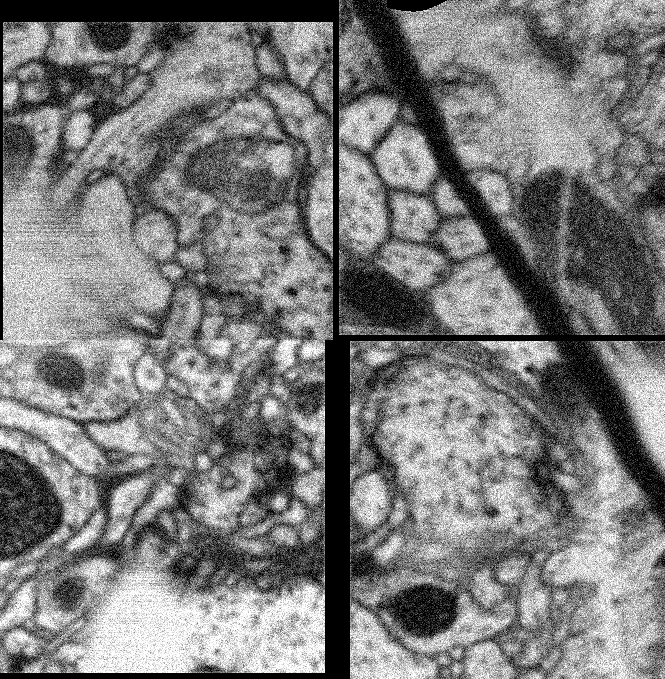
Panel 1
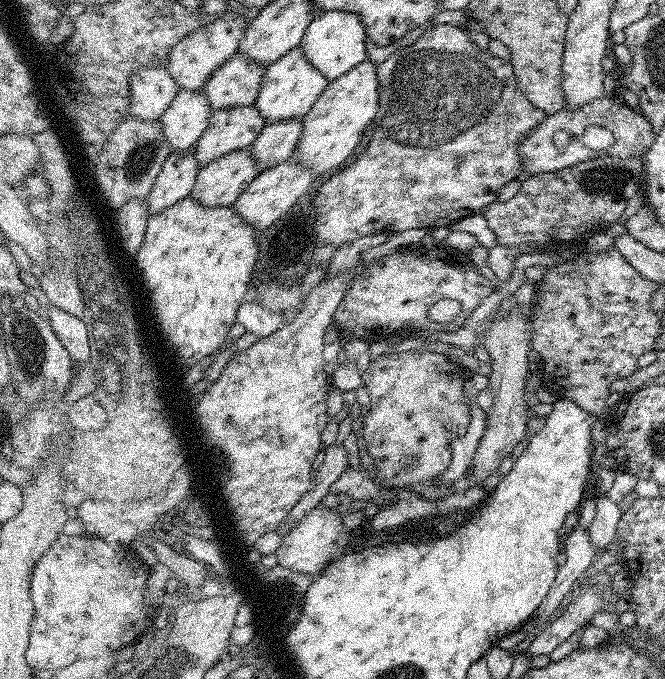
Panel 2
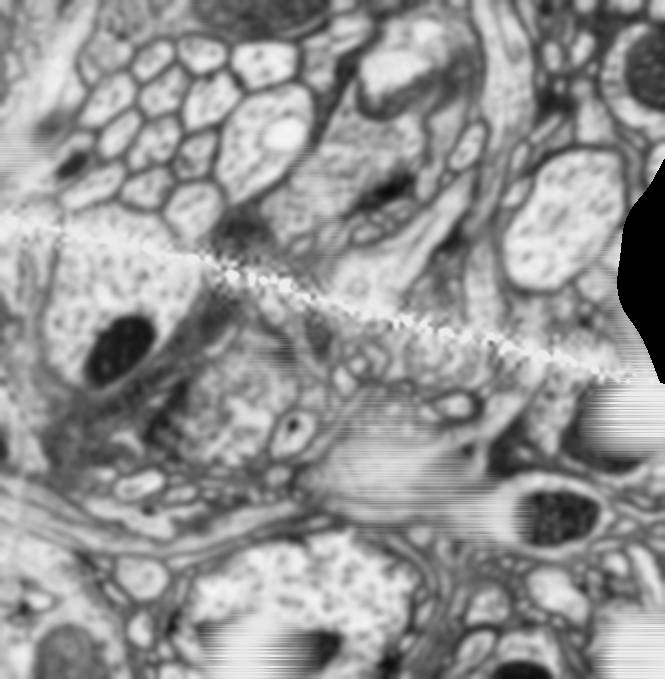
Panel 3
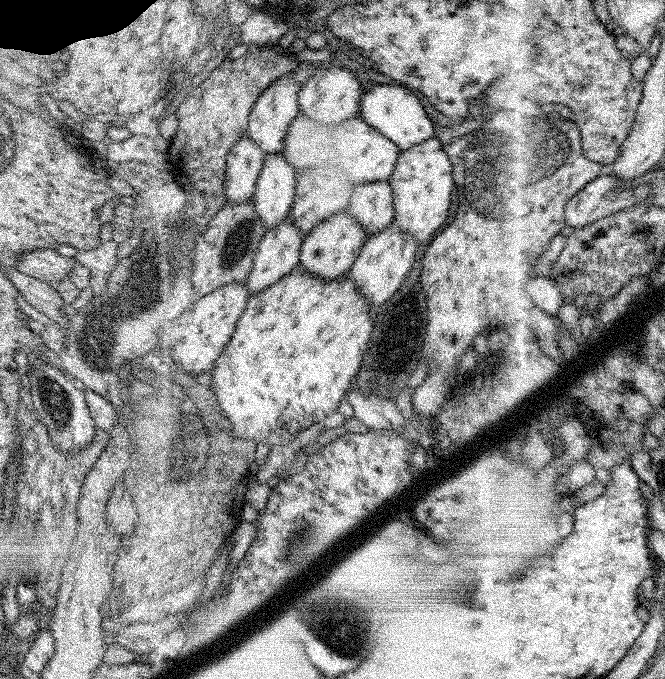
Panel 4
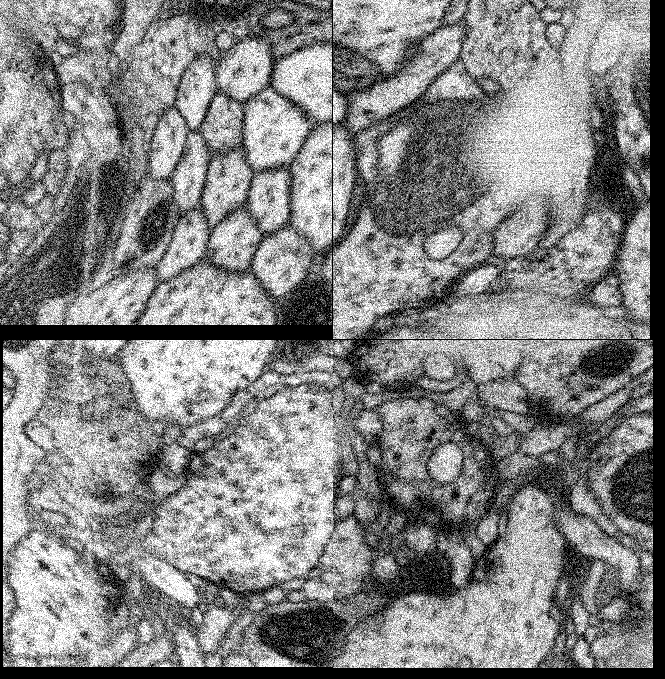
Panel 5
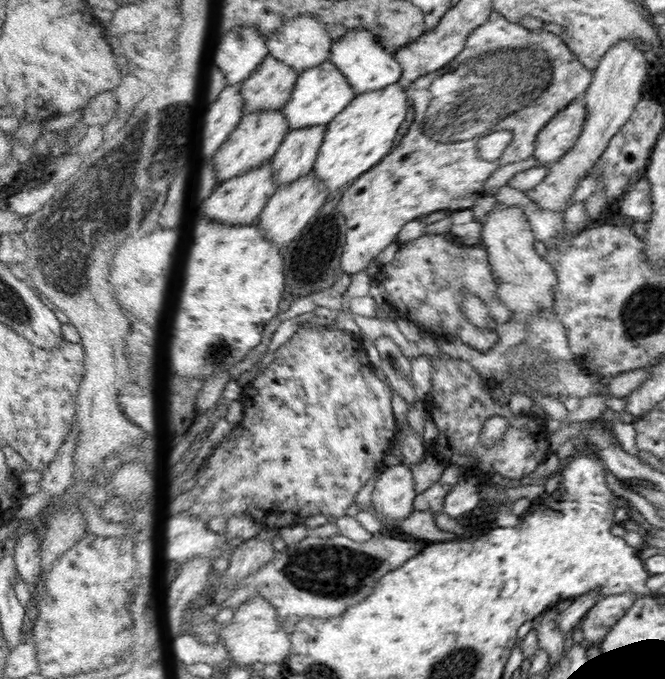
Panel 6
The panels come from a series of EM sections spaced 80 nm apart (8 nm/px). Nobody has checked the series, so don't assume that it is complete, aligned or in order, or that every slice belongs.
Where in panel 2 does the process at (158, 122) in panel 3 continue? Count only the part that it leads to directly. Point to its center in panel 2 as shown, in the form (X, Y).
(234, 130)

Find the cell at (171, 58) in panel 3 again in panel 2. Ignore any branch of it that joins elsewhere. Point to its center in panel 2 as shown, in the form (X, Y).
(200, 56)

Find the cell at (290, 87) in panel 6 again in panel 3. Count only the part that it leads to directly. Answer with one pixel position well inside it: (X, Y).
(163, 97)

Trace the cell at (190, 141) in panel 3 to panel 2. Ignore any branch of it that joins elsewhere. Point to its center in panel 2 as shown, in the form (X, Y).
(277, 144)

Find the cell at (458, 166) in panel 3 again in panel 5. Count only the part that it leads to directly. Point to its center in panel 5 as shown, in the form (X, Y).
(523, 232)

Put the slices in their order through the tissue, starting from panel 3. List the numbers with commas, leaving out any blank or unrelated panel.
3, 1, 6, 5, 4, 2

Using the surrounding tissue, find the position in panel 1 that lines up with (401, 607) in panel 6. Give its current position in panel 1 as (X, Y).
(360, 647)

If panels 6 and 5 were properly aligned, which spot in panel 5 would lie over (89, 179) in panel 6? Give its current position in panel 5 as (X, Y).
(45, 247)

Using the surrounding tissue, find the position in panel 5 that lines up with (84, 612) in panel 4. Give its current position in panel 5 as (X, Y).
(13, 491)

